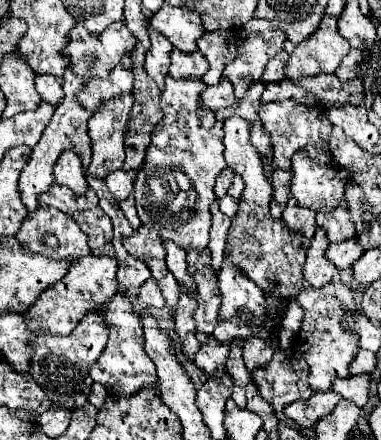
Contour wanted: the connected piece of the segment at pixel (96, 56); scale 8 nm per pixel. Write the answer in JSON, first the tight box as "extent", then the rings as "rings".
{"extent":[62,21,136,79],"rings":[[[122,21],[112,23],[100,35],[92,35],[80,23],[76,23],[74,29],[68,33],[68,45],[64,47],[62,55],[66,55],[70,59],[70,67],[72,67],[72,71],[76,71],[76,75],[80,75],[84,79],[106,79],[110,75],[110,71],[120,63],[120,59],[124,55],[130,55],[134,45],[136,45],[136,39],[132,37],[132,33],[128,31],[128,27]]]}

